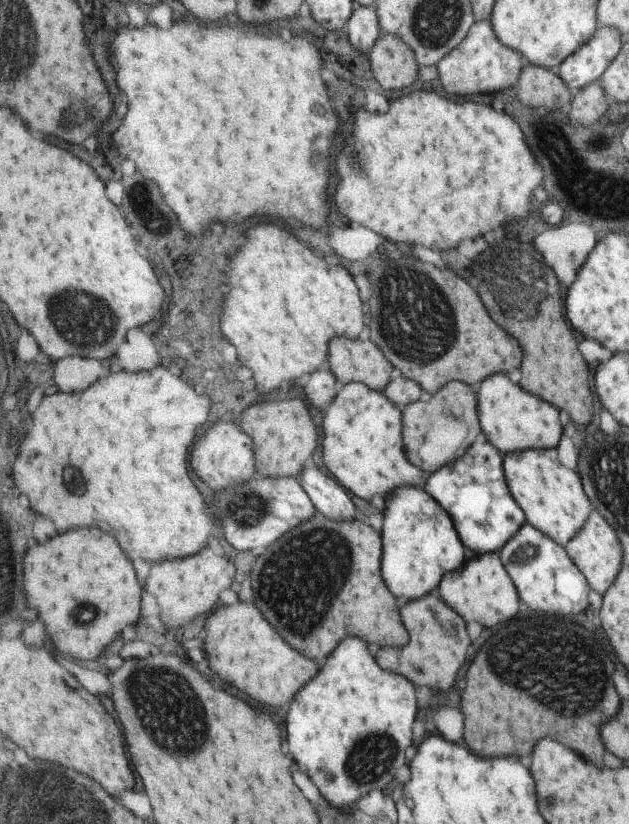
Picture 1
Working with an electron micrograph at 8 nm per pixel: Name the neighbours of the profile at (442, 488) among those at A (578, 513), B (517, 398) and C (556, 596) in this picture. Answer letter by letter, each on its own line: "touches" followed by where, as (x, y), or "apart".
A: touches (511, 492)
B: touches (493, 444)
C: touches (512, 535)

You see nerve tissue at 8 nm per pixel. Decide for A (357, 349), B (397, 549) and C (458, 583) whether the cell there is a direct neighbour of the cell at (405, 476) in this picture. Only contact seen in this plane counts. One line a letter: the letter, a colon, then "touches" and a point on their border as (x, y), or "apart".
A: touches (362, 383)
B: touches (400, 487)
C: apart

